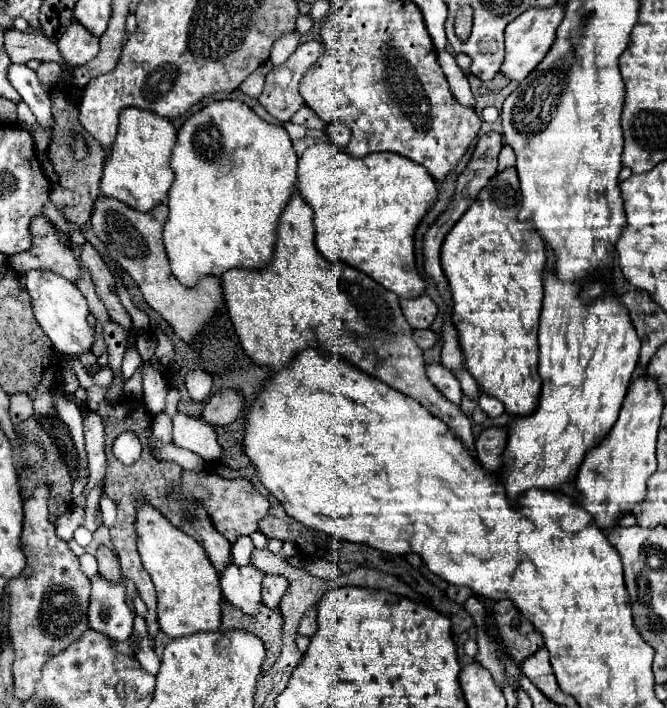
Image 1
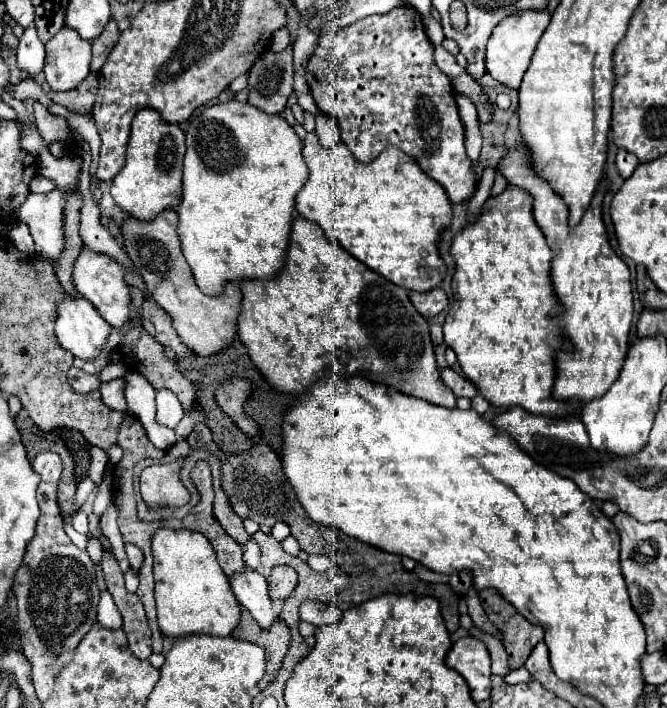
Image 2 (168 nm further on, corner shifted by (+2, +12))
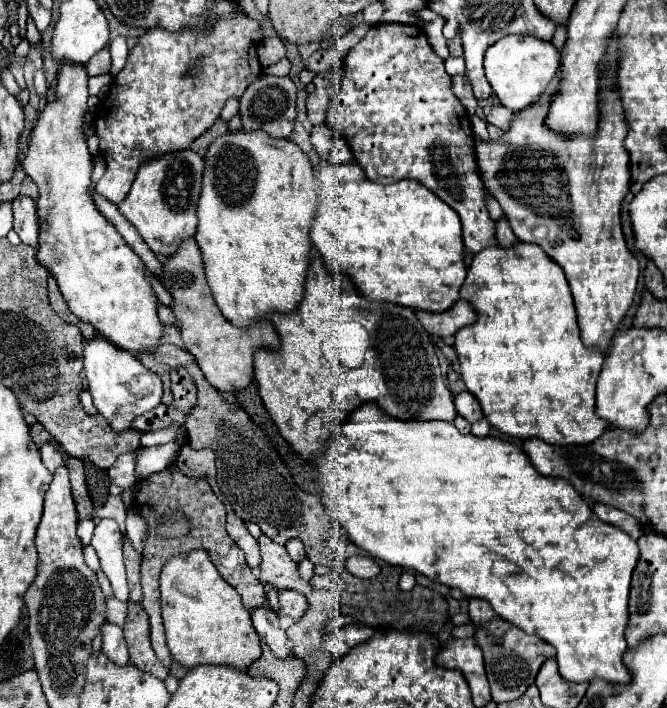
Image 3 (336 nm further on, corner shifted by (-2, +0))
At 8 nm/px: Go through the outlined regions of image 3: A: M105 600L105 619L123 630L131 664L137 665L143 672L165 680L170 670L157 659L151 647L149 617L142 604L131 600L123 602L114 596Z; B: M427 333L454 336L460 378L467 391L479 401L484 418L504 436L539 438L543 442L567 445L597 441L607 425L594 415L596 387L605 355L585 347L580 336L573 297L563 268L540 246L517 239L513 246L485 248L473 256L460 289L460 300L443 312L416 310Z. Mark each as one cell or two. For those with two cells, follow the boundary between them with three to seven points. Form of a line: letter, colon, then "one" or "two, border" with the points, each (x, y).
A: two, border (127, 602), (126, 616), (122, 628)
B: two, border (460, 300), (463, 299), (472, 308), (476, 319), (468, 325), (463, 325), (454, 335)

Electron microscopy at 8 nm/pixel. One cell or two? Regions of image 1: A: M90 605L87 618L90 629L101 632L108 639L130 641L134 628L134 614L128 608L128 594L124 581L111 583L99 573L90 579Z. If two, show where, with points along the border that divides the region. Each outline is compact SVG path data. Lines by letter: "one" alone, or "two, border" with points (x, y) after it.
A: one

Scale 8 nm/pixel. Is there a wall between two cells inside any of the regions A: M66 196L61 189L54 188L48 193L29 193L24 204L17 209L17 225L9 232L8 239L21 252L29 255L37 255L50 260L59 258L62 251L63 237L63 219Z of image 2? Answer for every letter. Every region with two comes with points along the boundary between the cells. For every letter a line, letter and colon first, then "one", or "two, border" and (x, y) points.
A: two, border (18, 222), (22, 222), (28, 228), (35, 252)

